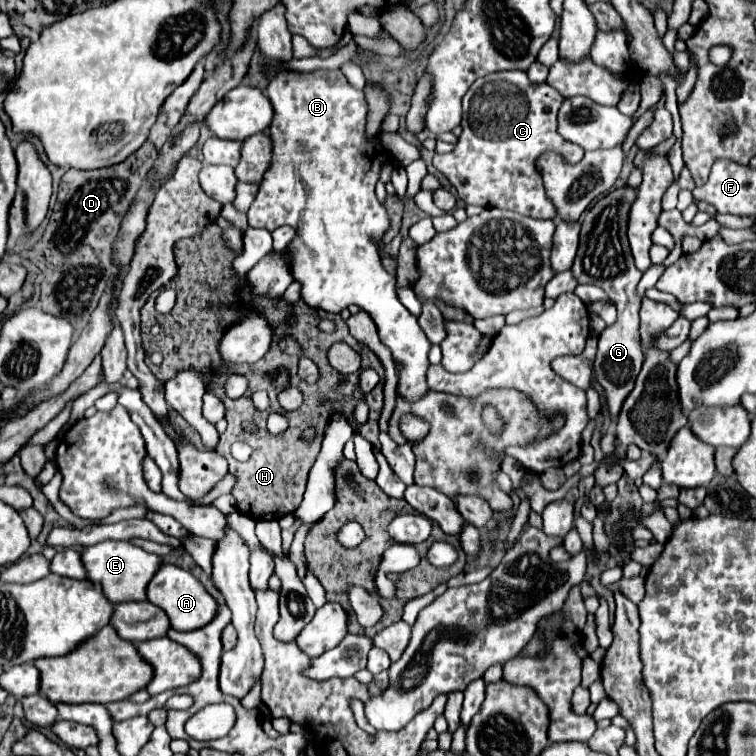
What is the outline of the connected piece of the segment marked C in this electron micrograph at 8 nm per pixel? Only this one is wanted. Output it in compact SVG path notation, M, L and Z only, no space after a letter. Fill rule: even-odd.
M518 69L496 71L476 79L462 97L462 135L450 153L436 153L434 167L456 187L458 197L468 205L498 207L534 219L552 219L554 205L544 193L536 161L542 153L554 151L576 165L584 149L558 135L558 109L564 97L548 83L532 85Z

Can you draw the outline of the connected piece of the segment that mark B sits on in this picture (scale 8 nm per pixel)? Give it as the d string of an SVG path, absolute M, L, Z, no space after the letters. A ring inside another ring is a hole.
M316 69L312 73L282 71L272 77L266 93L274 105L274 121L270 125L272 165L264 173L260 191L248 211L250 227L294 227L296 237L286 247L284 257L288 259L294 281L302 285L302 301L312 309L328 313L340 313L350 305L358 305L366 311L378 327L380 341L390 347L396 361L404 363L404 369L398 373L398 391L408 399L422 397L428 389L424 371L430 365L428 351L432 343L420 329L418 319L398 301L396 277L390 275L380 261L378 241L382 241L390 229L390 219L376 197L375 187L382 167L392 161L392 155L384 151L380 137L368 139L366 135L368 103L364 91L352 87L340 69Z

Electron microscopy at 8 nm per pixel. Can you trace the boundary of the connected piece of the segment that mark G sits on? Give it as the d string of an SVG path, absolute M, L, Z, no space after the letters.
M624 185L606 193L602 199L594 203L594 207L586 211L582 229L580 229L580 247L572 265L572 273L578 283L590 283L590 285L602 287L606 295L616 303L616 309L618 309L616 323L608 325L598 337L598 353L594 361L596 377L600 385L606 389L612 421L616 419L618 409L622 407L622 401L628 397L630 389L634 387L634 381L644 361L644 355L640 349L640 333L638 333L638 327L640 327L638 311L640 311L642 297L636 293L636 287L642 279L642 271L636 269L628 239L626 239L626 211L630 211L634 197L636 197L636 189Z

